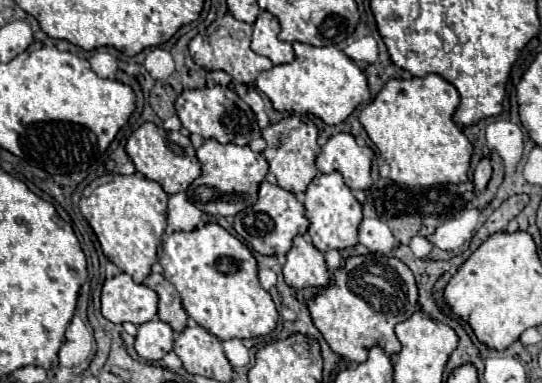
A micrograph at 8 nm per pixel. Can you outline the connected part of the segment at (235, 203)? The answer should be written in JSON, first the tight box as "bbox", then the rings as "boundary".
{"bbox":[187,140,269,216],"boundary":[[[205,140],[197,150],[201,162],[201,176],[191,182],[187,196],[199,210],[211,216],[235,216],[237,212],[253,206],[257,202],[259,184],[269,172],[269,164],[261,152],[253,152],[249,146],[219,144],[217,140]]]}

